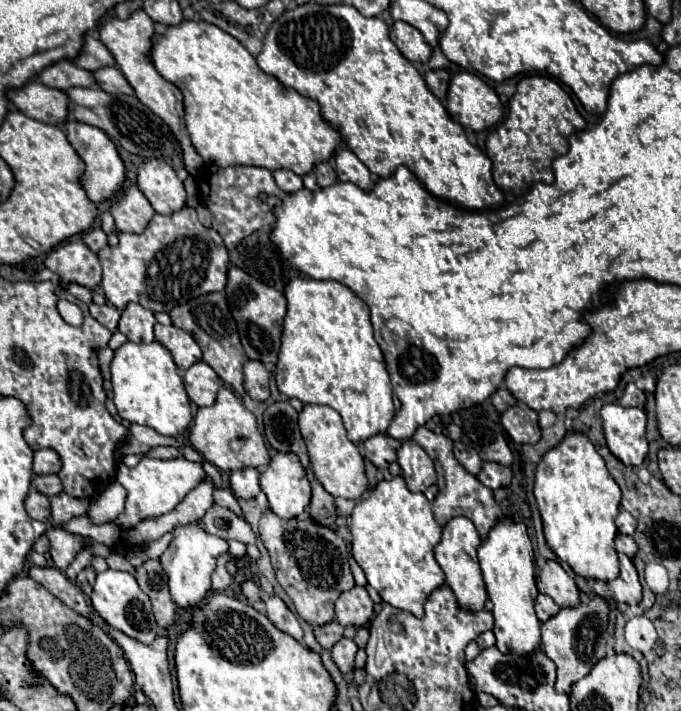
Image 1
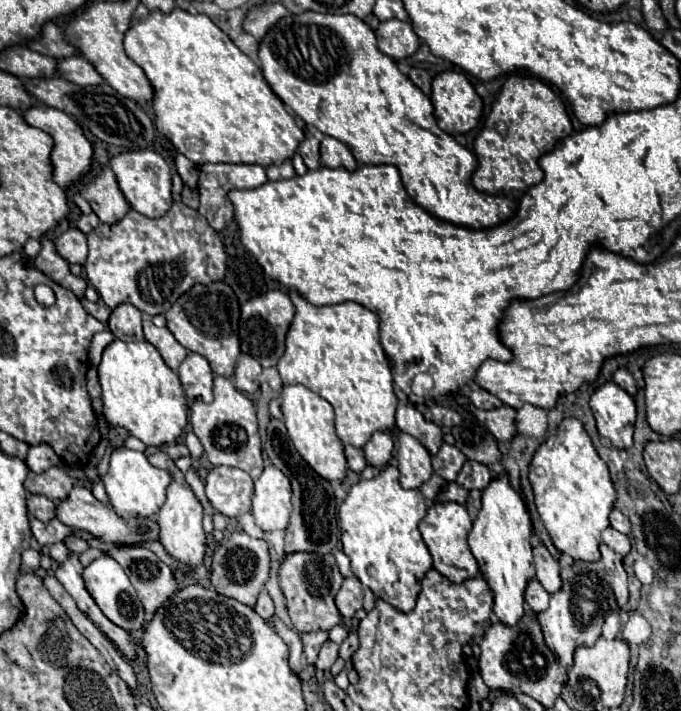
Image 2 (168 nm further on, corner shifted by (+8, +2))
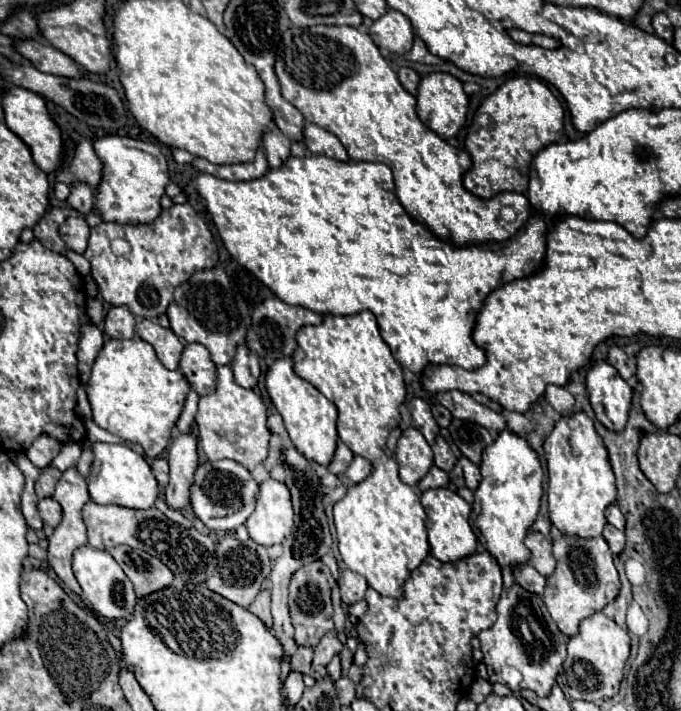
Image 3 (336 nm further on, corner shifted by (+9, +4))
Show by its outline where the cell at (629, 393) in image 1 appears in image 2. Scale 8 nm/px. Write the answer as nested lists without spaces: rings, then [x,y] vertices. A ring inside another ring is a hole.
[[[624,368],[616,370],[616,372],[614,372],[614,382],[616,382],[622,390],[626,390],[630,396],[636,394],[636,382],[634,382],[634,378],[630,376],[628,370],[624,370]]]

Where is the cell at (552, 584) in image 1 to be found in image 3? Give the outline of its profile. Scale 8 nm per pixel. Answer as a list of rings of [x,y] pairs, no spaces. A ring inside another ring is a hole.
[[[529,532],[525,538],[525,546],[531,552],[529,564],[535,566],[539,574],[549,576],[555,570],[555,558],[551,554],[551,542],[541,532]]]

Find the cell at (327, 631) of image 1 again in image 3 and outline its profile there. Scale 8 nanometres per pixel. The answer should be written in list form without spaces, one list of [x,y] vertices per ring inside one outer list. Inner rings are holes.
[[[303,646],[297,648],[297,652],[291,656],[291,670],[301,672],[301,674],[309,674],[311,656],[313,656],[311,648],[303,648]]]

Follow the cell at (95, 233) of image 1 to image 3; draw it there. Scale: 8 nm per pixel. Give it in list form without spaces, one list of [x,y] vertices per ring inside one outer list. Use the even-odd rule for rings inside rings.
[[[75,182],[71,184],[71,194],[67,198],[69,206],[83,212],[83,214],[89,214],[93,210],[93,188],[89,184],[83,184],[83,182]]]

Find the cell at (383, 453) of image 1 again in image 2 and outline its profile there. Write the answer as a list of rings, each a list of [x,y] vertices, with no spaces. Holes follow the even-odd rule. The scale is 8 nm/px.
[[[346,446],[346,460],[348,460],[348,468],[352,468],[358,474],[368,466],[368,462],[364,462],[364,450],[362,448]]]

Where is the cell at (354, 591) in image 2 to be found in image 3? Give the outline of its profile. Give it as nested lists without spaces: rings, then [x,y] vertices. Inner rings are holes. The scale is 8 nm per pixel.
[[[343,570],[341,572],[341,578],[339,578],[339,588],[341,588],[341,600],[343,604],[351,606],[359,600],[363,600],[363,594],[367,590],[367,580],[357,574],[357,572],[351,572],[351,570]]]

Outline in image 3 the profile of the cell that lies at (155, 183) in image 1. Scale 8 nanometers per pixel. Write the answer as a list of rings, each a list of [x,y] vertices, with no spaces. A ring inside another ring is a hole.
[[[103,136],[93,142],[93,148],[103,162],[101,182],[95,190],[95,212],[103,222],[119,224],[151,224],[161,214],[159,200],[169,184],[167,160],[151,142],[133,140],[127,136]]]

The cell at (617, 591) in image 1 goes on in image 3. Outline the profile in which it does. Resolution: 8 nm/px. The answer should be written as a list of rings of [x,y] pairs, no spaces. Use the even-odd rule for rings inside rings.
[[[561,534],[551,540],[551,552],[557,560],[557,568],[551,576],[547,576],[545,586],[545,606],[557,622],[559,630],[565,636],[575,636],[583,618],[591,616],[597,610],[603,610],[609,602],[619,594],[619,576],[613,564],[611,550],[603,536],[597,538],[579,538]]]

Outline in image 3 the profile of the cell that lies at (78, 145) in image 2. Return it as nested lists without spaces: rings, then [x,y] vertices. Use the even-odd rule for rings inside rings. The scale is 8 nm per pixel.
[[[11,86],[11,88],[5,88],[1,92],[1,106],[5,110],[7,128],[27,144],[27,148],[31,150],[33,162],[43,172],[47,172],[47,174],[53,172],[61,164],[63,144],[61,144],[61,132],[59,132],[57,124],[51,120],[49,112],[47,112],[47,106],[45,106],[45,100],[39,94],[31,92],[31,90]]]

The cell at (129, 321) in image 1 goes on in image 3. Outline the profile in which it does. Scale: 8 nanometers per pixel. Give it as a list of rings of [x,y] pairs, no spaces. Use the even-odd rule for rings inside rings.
[[[113,306],[105,316],[105,334],[109,338],[133,338],[135,318],[127,306]]]

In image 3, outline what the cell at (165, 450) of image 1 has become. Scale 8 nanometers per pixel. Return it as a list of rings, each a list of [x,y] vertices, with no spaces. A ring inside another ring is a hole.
[[[155,458],[155,460],[151,462],[151,468],[153,468],[153,474],[155,474],[159,486],[165,488],[165,486],[169,484],[169,466],[167,466],[167,460]]]

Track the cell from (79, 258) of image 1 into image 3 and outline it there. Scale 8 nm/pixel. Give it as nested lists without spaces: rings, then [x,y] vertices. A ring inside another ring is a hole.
[[[67,218],[59,226],[59,234],[65,240],[69,250],[75,250],[79,254],[85,252],[87,248],[87,236],[89,236],[89,226],[83,218]]]

